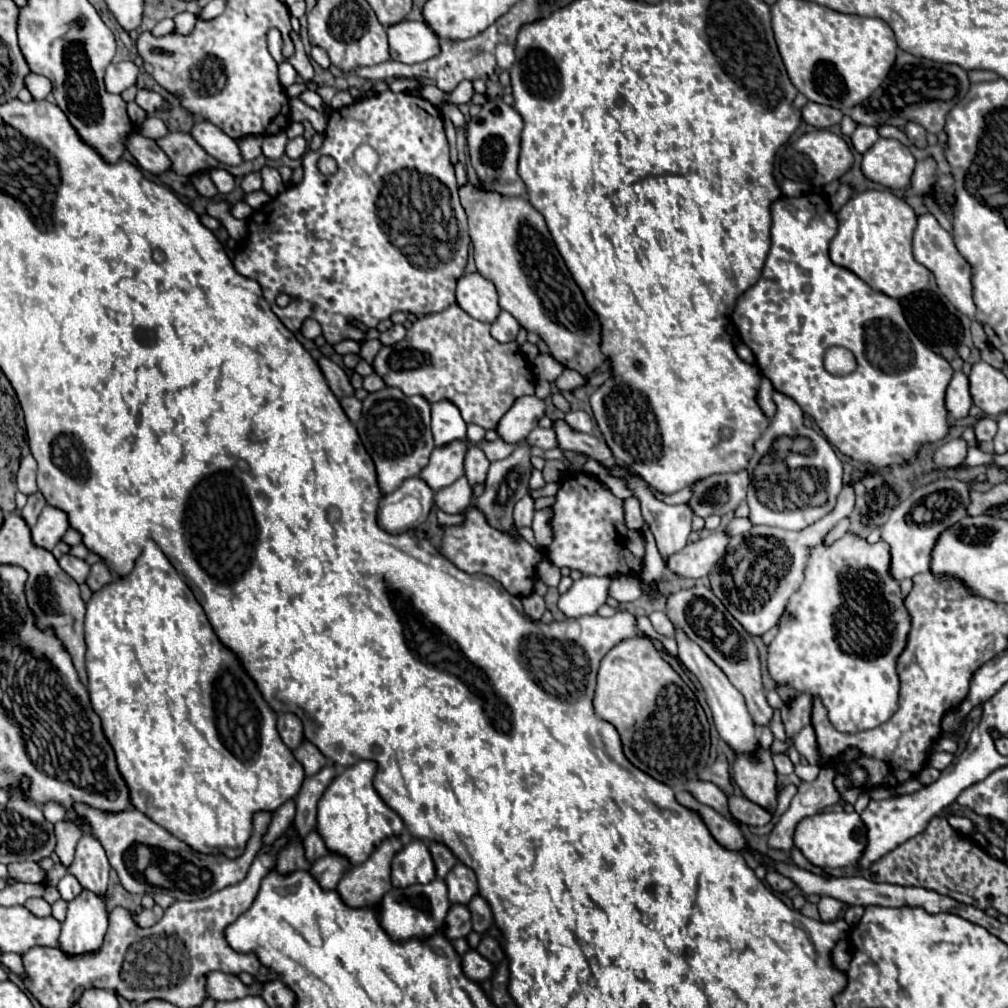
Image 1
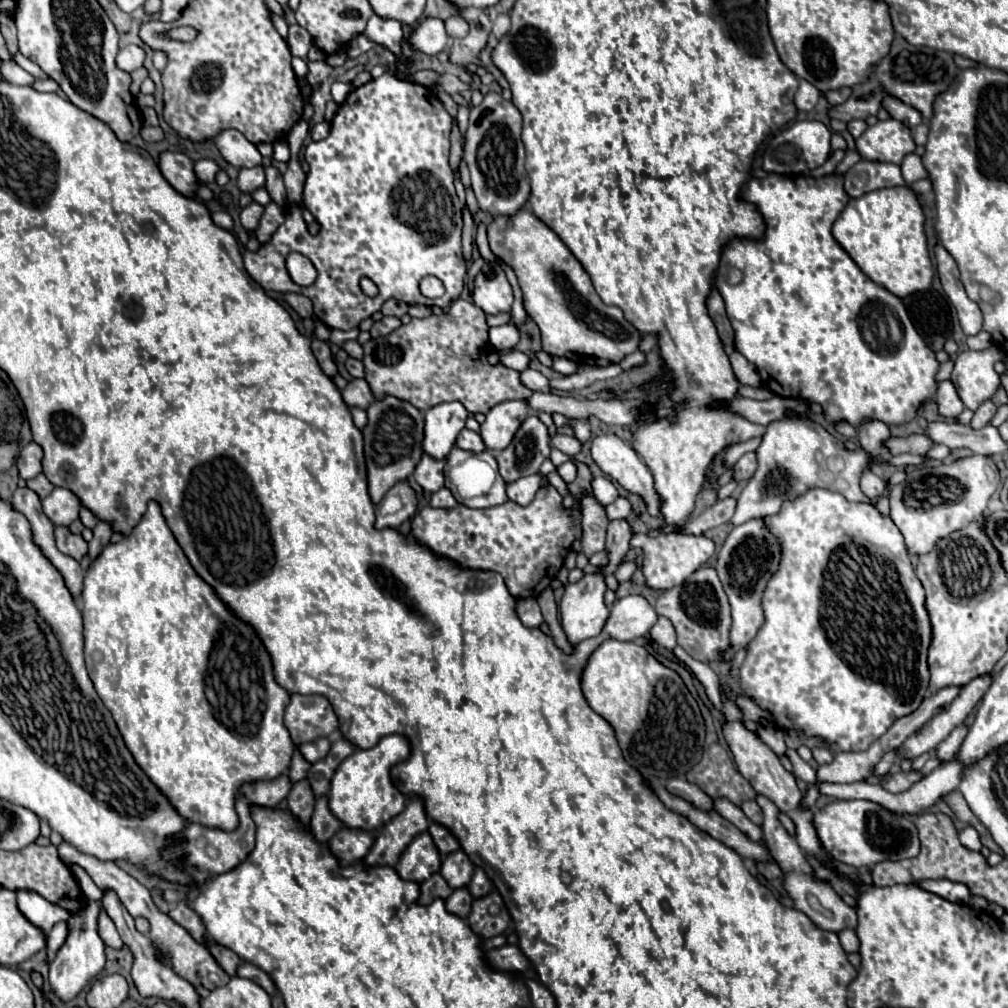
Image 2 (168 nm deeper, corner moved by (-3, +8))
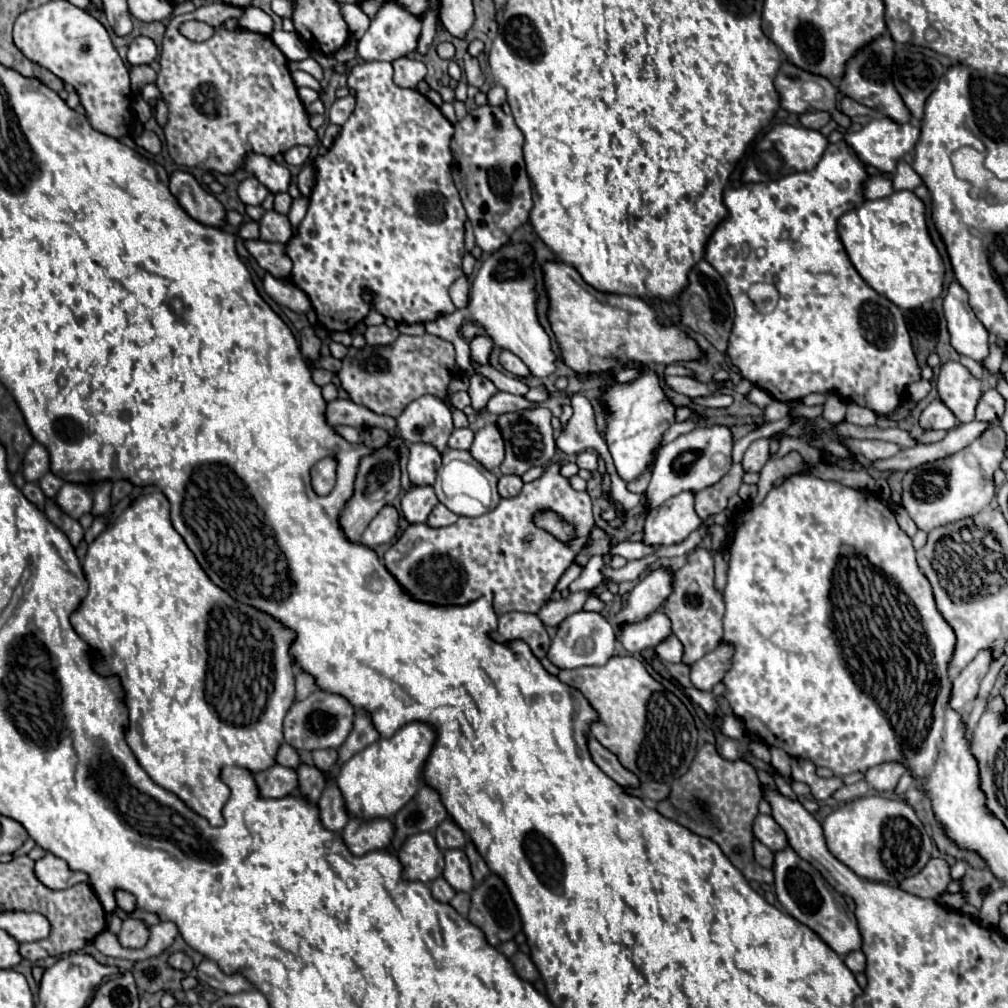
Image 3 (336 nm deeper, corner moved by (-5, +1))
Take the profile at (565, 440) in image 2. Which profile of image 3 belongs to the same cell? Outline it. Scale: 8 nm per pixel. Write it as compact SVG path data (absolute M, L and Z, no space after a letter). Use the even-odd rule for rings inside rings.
M587 450L579 452L575 464L585 470L597 470L597 456L595 456L595 452L587 452Z

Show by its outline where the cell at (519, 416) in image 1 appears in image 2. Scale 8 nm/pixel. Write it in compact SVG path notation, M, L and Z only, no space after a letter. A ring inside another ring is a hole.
M523 399L519 401L505 401L501 405L495 405L481 423L479 435L487 449L501 451L509 445L515 431L519 429L521 421L527 417L529 409Z

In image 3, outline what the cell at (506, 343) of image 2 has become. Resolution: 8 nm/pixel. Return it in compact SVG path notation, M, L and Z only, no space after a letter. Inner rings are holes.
M501 350L499 360L501 360L501 364L503 364L503 368L505 368L507 372L511 372L511 374L515 374L515 376L519 376L519 378L525 378L525 376L531 374L529 368L525 366L525 362L523 362L517 354L513 354L511 350Z

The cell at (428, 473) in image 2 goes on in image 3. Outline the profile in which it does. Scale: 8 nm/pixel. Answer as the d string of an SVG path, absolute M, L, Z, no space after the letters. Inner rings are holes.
M415 486L403 496L401 514L405 520L409 520L413 524L427 522L427 516L431 514L431 510L437 502L439 500L435 496L433 486Z

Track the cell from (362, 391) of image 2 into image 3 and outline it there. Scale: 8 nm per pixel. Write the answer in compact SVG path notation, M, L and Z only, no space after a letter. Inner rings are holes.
M337 398L337 400L329 402L327 404L327 422L331 426L347 424L347 426L353 426L353 428L377 426L377 428L383 428L387 432L393 432L395 426L397 426L395 418L375 414L361 404L355 404L351 398Z

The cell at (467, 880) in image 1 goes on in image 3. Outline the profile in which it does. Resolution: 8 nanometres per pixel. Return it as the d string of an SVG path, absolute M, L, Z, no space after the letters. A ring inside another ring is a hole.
M447 850L445 852L443 876L457 892L471 892L473 890L473 876L471 876L469 860L463 850Z

